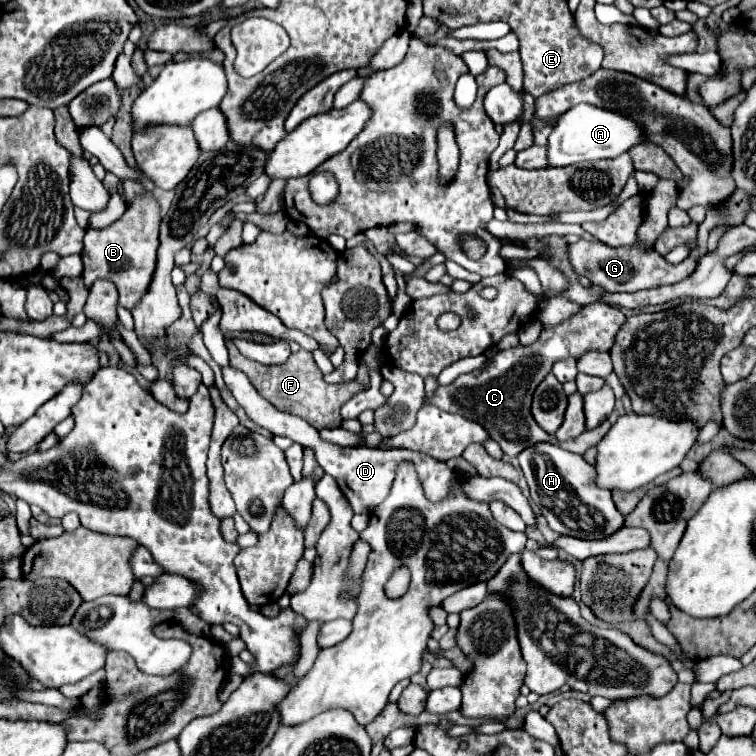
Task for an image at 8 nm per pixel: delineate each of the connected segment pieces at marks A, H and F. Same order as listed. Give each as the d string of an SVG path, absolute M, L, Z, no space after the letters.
M578 104L558 118L558 124L554 126L548 140L548 160L550 166L570 166L586 160L616 158L634 148L636 144L642 144L644 140L644 128L630 116L592 104Z
M538 444L526 448L518 460L528 480L530 496L554 532L582 540L604 540L624 526L624 516L612 502L612 492L596 484L594 466L580 454L566 452L556 444Z
M226 340L226 348L228 348L228 356L230 356L230 366L242 370L248 374L248 378L252 380L254 388L260 392L260 396L264 396L272 406L276 406L282 412L300 416L302 420L306 420L308 424L312 424L316 430L322 428L340 428L342 426L342 416L340 416L340 408L344 402L348 402L356 392L364 390L364 386L368 384L368 370L370 368L380 368L380 346L370 346L364 354L360 356L360 370L358 370L358 378L352 384L326 384L322 378L322 372L318 370L314 358L310 352L306 350L298 350L296 354L290 354L290 358L284 364L278 366L266 366L260 362L252 362L246 356L242 356L240 352L236 352L236 346L232 340Z

